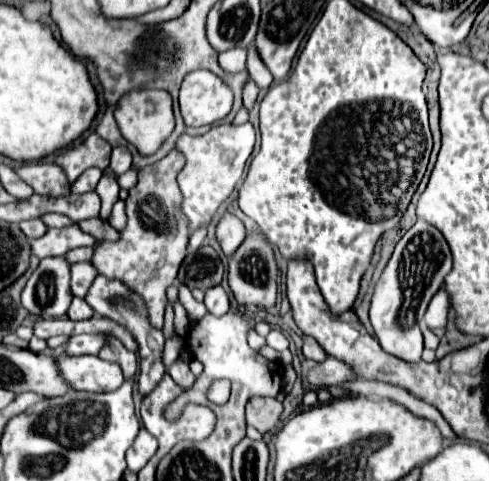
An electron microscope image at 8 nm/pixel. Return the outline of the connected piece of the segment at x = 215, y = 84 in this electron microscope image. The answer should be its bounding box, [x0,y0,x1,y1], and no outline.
[179,70,233,126]

